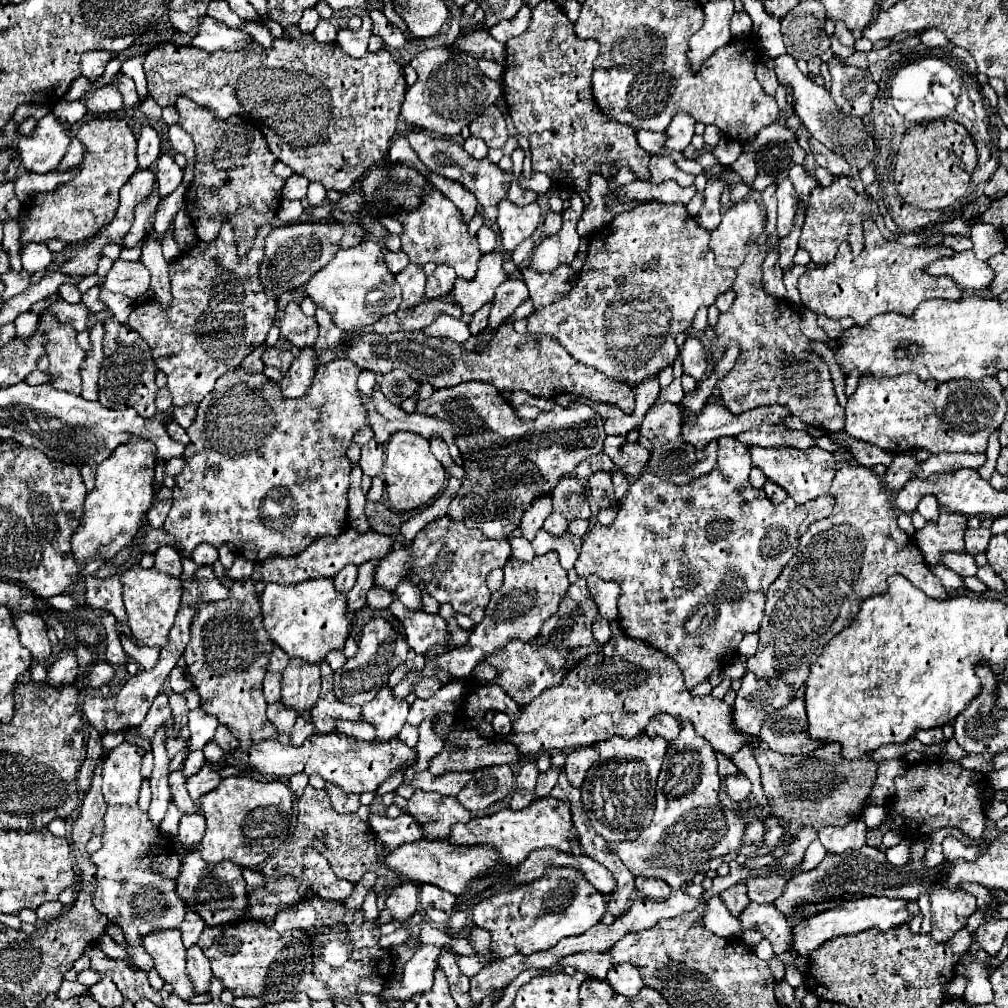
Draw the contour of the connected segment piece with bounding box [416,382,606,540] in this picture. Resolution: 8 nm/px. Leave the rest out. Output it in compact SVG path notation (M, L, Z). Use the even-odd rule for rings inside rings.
M462 382L436 390L428 400L420 400L416 410L446 420L458 436L456 444L464 460L466 480L450 502L448 516L468 528L486 532L490 540L506 540L520 526L522 508L542 492L552 494L562 476L572 474L588 456L602 452L606 438L604 420L590 406L554 406L550 412L540 412L536 420L518 420L512 404L492 384L482 382ZM564 452L574 454L574 462L564 464Z

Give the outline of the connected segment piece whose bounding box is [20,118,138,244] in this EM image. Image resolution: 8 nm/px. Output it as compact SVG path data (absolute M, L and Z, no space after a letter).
M114 118L86 122L80 128L78 138L86 146L86 156L80 164L80 172L62 188L50 194L38 194L28 204L24 204L28 226L20 238L22 244L48 242L52 238L74 244L78 240L92 238L114 218L118 210L118 192L138 170L136 138L124 120Z

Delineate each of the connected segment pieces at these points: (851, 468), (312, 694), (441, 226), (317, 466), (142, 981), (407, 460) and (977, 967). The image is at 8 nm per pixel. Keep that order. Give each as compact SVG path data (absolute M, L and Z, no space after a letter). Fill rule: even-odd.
M854 460L844 462L842 468L836 470L830 496L834 496L836 500L834 512L826 520L810 524L806 534L800 536L800 546L798 552L794 554L794 560L786 564L778 580L768 588L766 610L758 632L760 634L758 652L746 658L746 672L764 678L782 676L782 680L786 680L786 684L790 684L792 688L802 688L806 684L810 666L822 654L822 648L840 630L850 626L850 622L856 618L860 610L860 602L880 592L886 592L888 588L886 580L892 574L902 574L930 598L940 600L950 596L950 592L932 574L922 552L918 550L916 540L898 526L898 512L892 502L892 492L882 484L882 480L870 468L858 466Z
M290 660L282 672L282 704L296 710L296 714L310 712L320 694L318 664L304 664L304 660Z
M434 186L426 188L422 192L422 208L416 208L414 212L398 212L398 222L402 224L402 250L408 254L408 260L424 266L428 262L434 264L448 264L456 270L458 278L472 280L478 270L478 260L480 260L480 250L476 236L468 232L466 220L462 220L462 214L458 208L442 196Z
M338 358L330 364L324 364L322 368L318 368L312 386L308 388L308 392L302 398L296 400L282 400L282 394L278 392L278 384L270 382L264 378L264 374L250 374L242 368L230 370L226 372L214 386L214 390L210 392L210 396L206 396L200 406L198 406L198 414L194 424L186 430L190 436L190 446L186 446L184 452L184 470L174 478L176 488L174 488L174 502L172 508L166 516L166 526L162 526L160 530L152 528L152 526L144 526L144 536L142 536L142 554L154 554L158 548L164 545L178 546L182 550L184 556L190 558L190 552L198 546L198 544L212 544L216 548L220 548L222 544L234 544L236 548L244 548L240 550L242 556L250 562L260 562L266 560L270 556L296 556L296 552L302 552L304 548L308 548L316 538L322 536L340 536L346 530L346 512L348 512L348 486L350 486L350 460L346 456L346 450L352 442L354 432L358 432L360 428L366 426L366 408L362 408L360 396L358 396L358 388L356 388L356 380L358 380L360 368L356 364L352 364L346 358Z
M90 944L90 948L84 954L90 958L90 970L98 972L102 978L110 978L120 988L124 998L128 998L134 1004L142 998L148 998L154 1004L162 1006L163 999L150 986L146 972L132 970L126 960L108 958L96 944Z
M398 432L386 444L384 482L392 508L398 512L406 512L426 504L445 488L446 470L430 452L430 442L424 436L412 432Z
M972 940L968 954L972 956L972 962L962 964L958 962L955 968L955 976L964 976L968 980L964 1000L968 1004L988 1004L992 1000L992 986L990 986L990 968L988 968L988 954L978 946L976 940Z

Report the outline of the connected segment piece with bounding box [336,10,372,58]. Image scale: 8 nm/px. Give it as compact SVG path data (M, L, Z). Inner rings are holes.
M368 10L366 11L365 15L362 16L362 25L358 32L352 32L348 28L343 28L337 34L337 44L354 58L360 58L368 51L368 42L372 35L372 20Z

